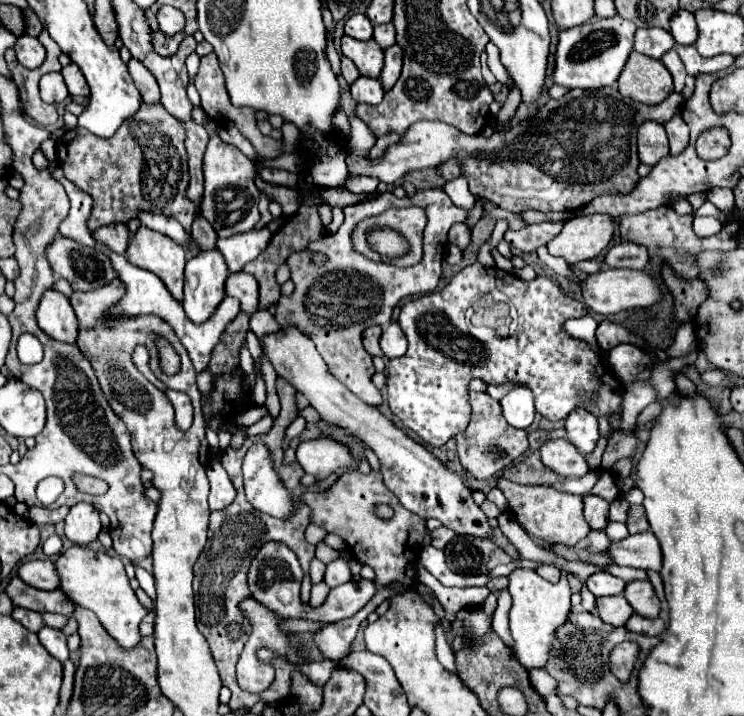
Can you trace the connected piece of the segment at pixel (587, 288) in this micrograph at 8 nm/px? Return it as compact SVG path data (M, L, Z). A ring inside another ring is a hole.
M601 270L597 274L589 274L583 280L583 298L585 304L599 314L617 314L627 308L641 308L641 306L651 306L659 300L659 288L653 282L653 278L641 270Z

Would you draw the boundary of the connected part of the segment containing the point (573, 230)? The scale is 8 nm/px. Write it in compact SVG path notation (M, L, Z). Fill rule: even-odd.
M609 214L573 216L561 228L561 232L547 242L547 250L553 256L561 256L567 264L581 260L593 260L611 242L615 220Z

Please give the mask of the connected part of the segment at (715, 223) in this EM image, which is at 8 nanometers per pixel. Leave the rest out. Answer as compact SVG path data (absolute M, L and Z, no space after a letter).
M695 216L695 220L693 220L693 230L695 230L695 234L697 236L713 236L713 234L717 234L719 230L721 230L721 226L723 226L723 222L719 220L719 218L715 218L715 216L707 216L707 218L699 218L699 216Z

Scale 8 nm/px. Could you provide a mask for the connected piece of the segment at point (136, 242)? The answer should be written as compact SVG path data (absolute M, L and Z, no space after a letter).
M139 226L135 234L129 238L127 260L139 268L145 268L157 274L167 290L183 300L183 268L185 268L185 250L175 240L161 232L153 232L151 228Z

